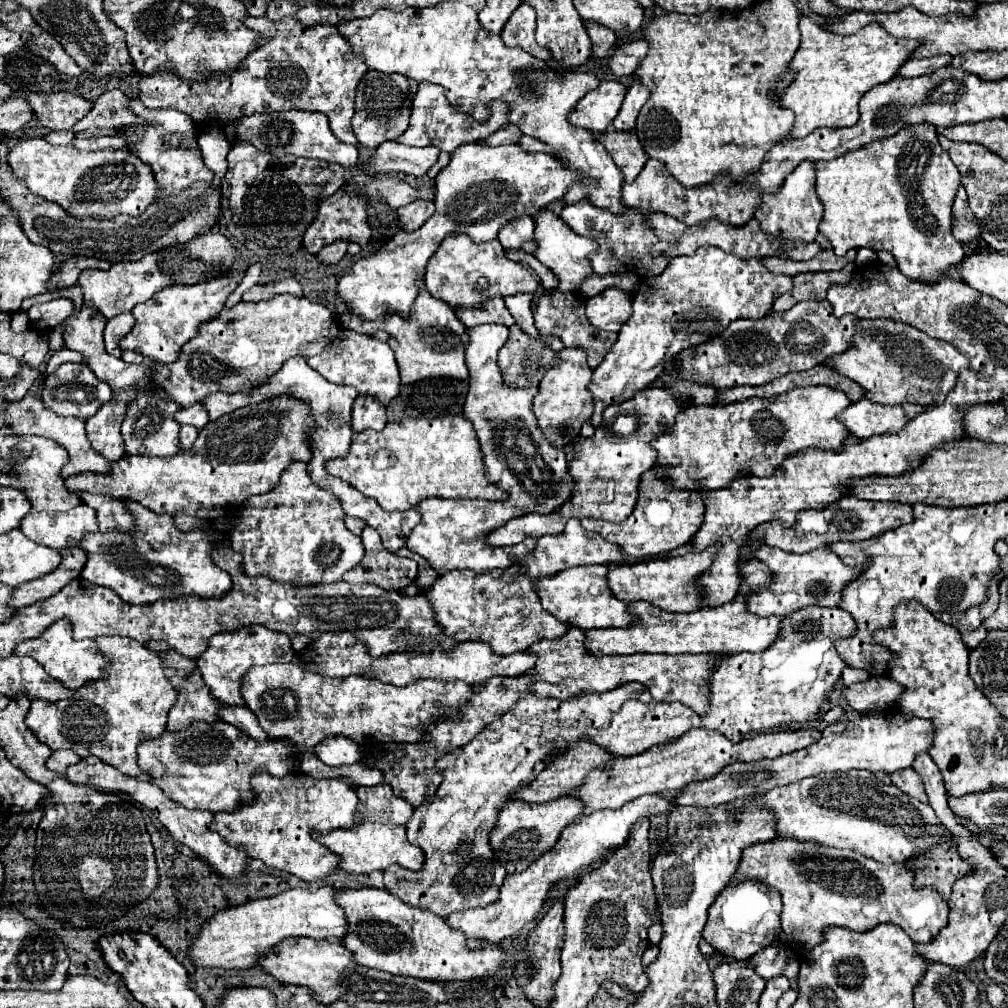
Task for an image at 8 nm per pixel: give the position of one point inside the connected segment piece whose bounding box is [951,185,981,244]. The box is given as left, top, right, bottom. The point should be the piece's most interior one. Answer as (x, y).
(965, 228)

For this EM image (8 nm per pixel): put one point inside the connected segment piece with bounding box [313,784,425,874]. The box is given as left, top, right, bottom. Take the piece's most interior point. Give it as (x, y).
(377, 839)

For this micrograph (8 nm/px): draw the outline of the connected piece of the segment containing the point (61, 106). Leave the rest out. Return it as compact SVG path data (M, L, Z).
M31 92L27 96L31 110L35 112L41 126L51 130L71 130L83 116L89 114L93 104L73 92Z

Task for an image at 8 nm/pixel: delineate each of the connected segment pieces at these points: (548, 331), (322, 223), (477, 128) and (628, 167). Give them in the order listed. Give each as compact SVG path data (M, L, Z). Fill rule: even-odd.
M551 290L551 292L543 292L533 308L533 318L535 318L535 328L539 332L539 336L557 336L565 348L581 348L587 352L587 364L591 370L595 370L605 354L613 348L617 334L613 332L605 332L599 328L593 328L585 316L585 304L583 300L579 300L581 296L573 294L573 292L559 292L559 290Z
M337 190L333 196L323 198L319 202L319 212L303 236L303 246L309 254L317 254L321 248L337 239L357 242L359 246L365 248L371 242L369 238L371 238L371 228L367 222L367 200L365 200L365 196L361 196L357 192Z
M423 82L419 84L419 92L413 100L413 108L411 108L411 120L407 130L395 140L407 146L437 146L443 152L453 152L457 146L461 144L469 144L469 142L477 142L483 140L485 136L493 134L495 128L501 128L509 124L507 120L507 108L505 104L491 104L491 116L485 124L475 124L475 120L471 116L465 116L463 112L457 112L449 100L445 98L445 90L437 84L429 84Z
M609 128L603 136L595 136L597 142L605 146L605 150L611 154L613 162L619 166L619 170L625 176L625 182L631 182L637 178L637 174L643 170L647 156L637 140L637 136L631 132L617 132L615 128Z

